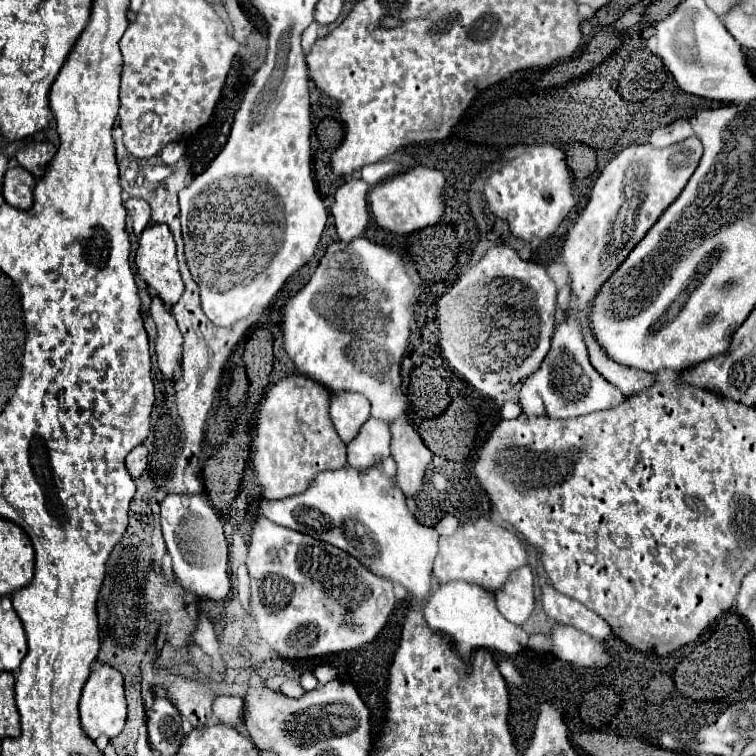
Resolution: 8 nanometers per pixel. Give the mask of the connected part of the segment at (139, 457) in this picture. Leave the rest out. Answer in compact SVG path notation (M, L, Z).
M141 444L127 454L127 470L131 476L139 476L147 466L147 448Z

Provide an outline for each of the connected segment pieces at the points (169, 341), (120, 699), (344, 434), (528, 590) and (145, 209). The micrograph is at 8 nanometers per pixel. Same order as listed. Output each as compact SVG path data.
M153 296L151 302L151 316L157 324L157 342L155 342L155 352L157 352L157 364L165 378L173 376L175 366L181 362L181 344L183 336L177 328L177 322L173 320L173 314L165 310L163 300L159 296Z
M95 664L91 676L83 686L79 714L81 714L81 726L91 740L97 740L97 736L101 734L105 734L107 738L115 738L117 734L121 734L127 718L127 700L123 690L123 674L117 668L109 664Z
M335 392L331 398L329 414L331 414L331 420L341 440L349 444L357 436L361 426L369 420L371 402L363 394Z
M529 566L515 570L497 592L499 612L513 624L523 624L535 608L535 574Z
M129 198L127 202L125 202L125 208L127 208L127 214L129 214L129 218L133 220L133 230L137 232L137 234L141 234L141 230L149 224L149 220L151 220L151 208L149 208L149 204L145 202L145 200L141 200L141 198Z

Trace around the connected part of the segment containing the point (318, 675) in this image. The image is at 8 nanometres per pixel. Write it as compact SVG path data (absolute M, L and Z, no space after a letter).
M329 664L318 666L317 670L313 671L313 674L318 681L318 685L321 685L321 686L337 678L336 668Z

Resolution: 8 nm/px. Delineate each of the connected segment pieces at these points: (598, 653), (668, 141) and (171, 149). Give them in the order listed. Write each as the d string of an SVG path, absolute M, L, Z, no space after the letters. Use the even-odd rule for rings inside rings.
M555 626L553 630L553 654L563 662L573 662L575 666L601 668L609 664L609 656L603 644L595 642L589 634L573 626Z
M675 120L673 124L655 128L651 132L651 136L649 136L649 144L655 146L655 148L665 148L665 146L681 142L681 140L685 140L689 136L693 136L691 124L687 120Z
M171 142L171 144L167 144L167 146L163 148L161 158L163 158L165 164L171 166L171 164L175 164L183 154L185 154L185 146L183 146L183 142Z

